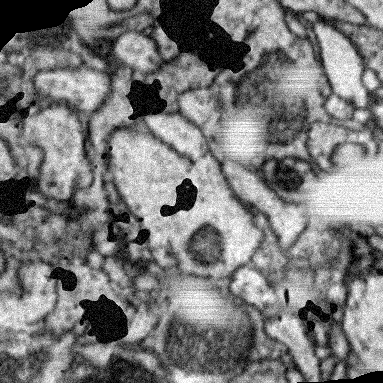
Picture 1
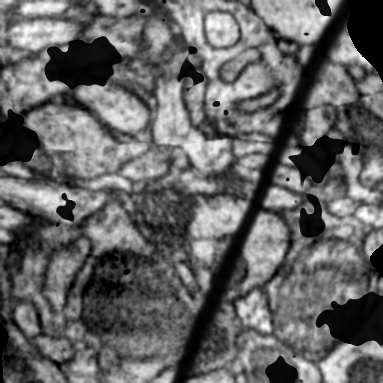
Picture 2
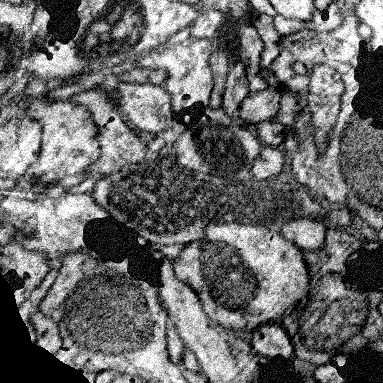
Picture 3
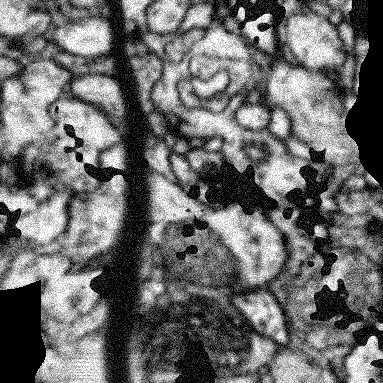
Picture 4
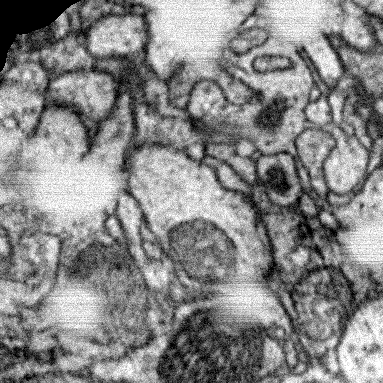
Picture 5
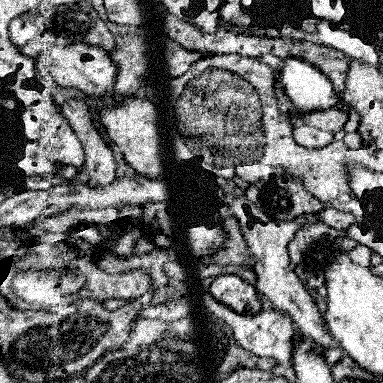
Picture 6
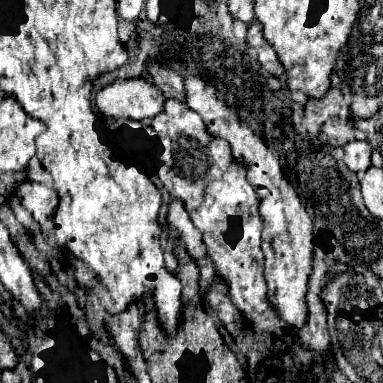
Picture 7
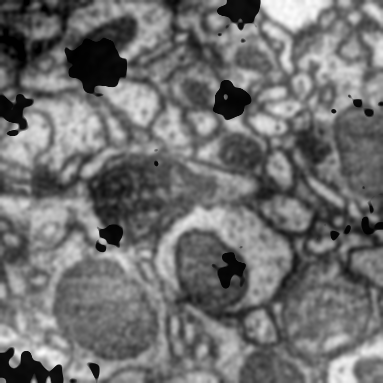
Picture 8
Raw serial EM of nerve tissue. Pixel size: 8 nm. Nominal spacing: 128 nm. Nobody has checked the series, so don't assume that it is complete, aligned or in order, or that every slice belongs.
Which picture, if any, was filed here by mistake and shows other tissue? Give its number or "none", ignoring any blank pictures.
7

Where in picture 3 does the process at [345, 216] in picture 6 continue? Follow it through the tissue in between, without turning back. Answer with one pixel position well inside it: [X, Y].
[269, 166]

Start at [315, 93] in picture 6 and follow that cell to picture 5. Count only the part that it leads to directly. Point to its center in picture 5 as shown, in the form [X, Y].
[317, 46]

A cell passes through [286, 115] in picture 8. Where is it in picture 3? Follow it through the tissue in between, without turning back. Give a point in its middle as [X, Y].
[263, 107]

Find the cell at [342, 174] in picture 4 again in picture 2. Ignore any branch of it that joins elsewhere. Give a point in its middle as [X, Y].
[370, 123]

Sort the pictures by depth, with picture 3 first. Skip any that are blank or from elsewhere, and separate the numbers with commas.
3, 8, 2, 4, 5, 1, 6

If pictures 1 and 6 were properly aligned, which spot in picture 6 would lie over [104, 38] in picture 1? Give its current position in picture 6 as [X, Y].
[132, 26]

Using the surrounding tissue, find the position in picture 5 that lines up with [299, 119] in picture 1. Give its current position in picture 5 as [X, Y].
[296, 128]

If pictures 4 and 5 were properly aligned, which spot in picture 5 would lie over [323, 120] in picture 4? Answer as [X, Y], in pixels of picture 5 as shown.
[364, 108]

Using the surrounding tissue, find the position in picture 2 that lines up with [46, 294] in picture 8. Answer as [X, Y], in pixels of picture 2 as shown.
[78, 296]

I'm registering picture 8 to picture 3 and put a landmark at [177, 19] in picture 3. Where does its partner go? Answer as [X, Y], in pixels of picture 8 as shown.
[177, 26]

